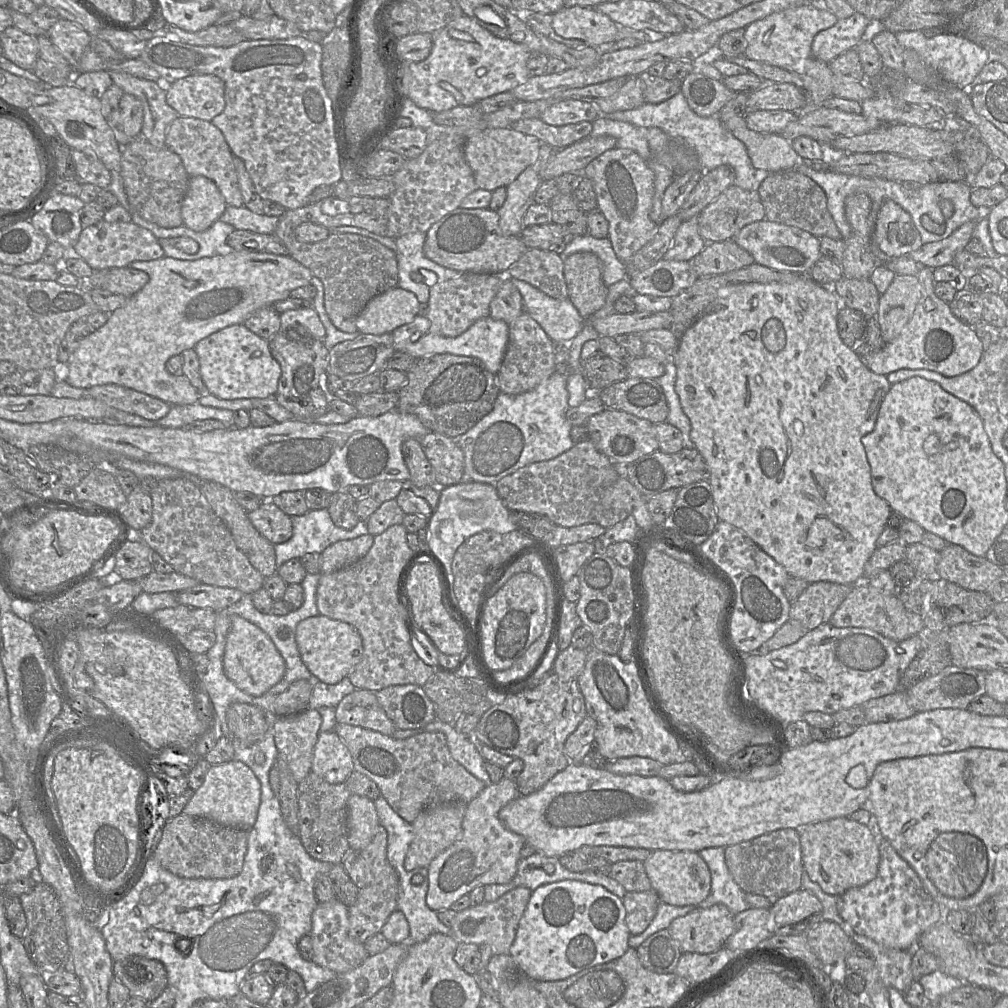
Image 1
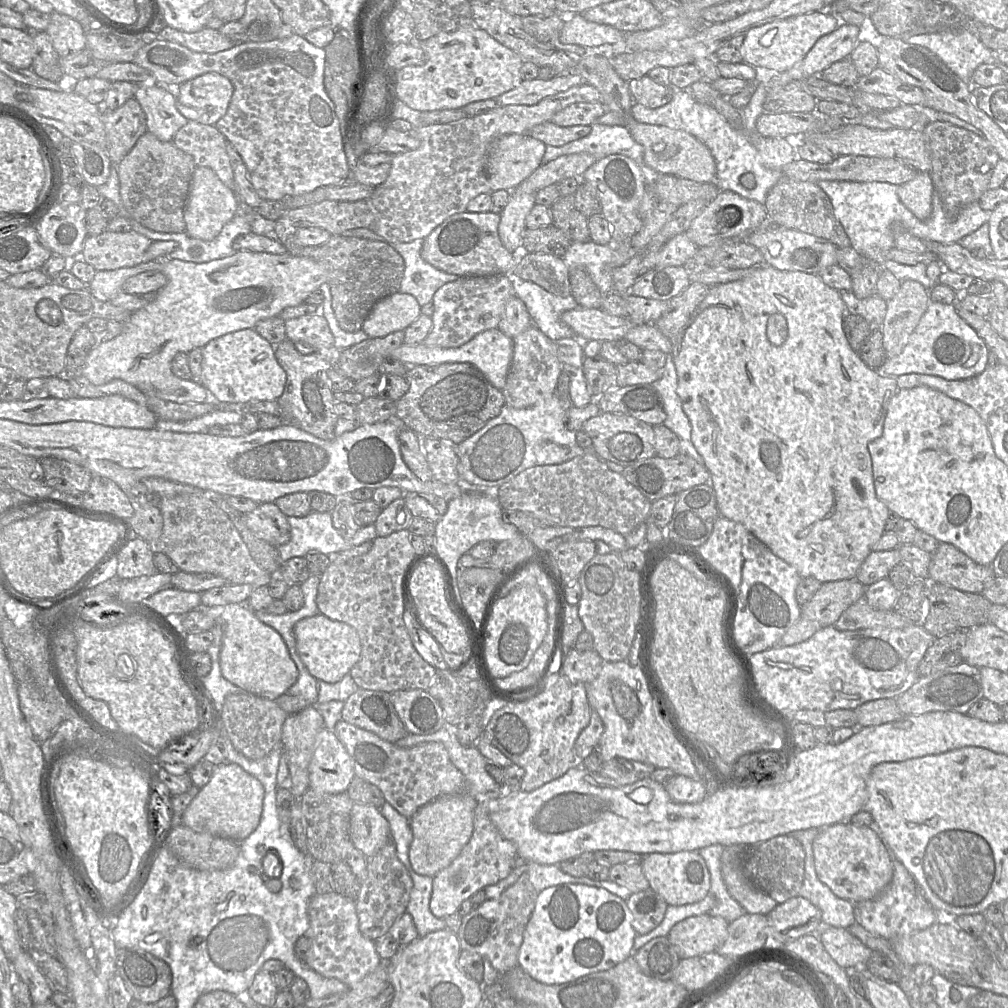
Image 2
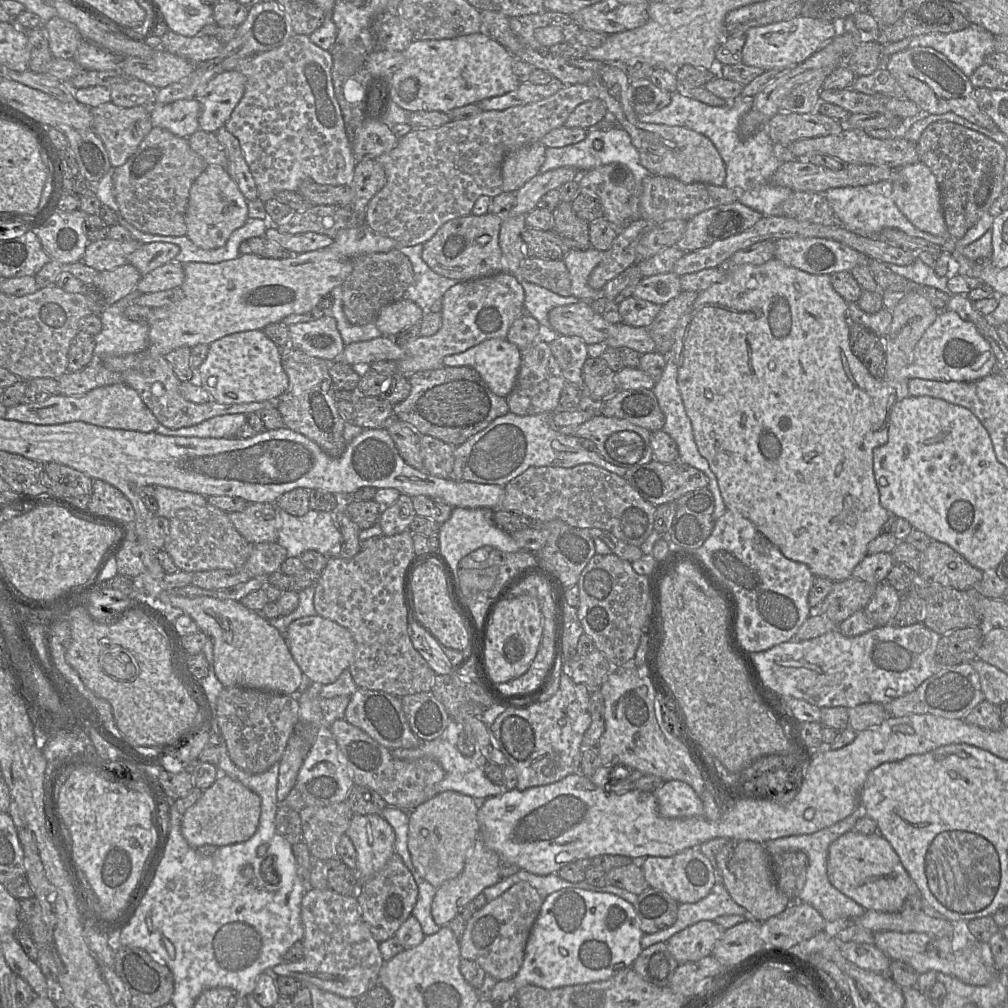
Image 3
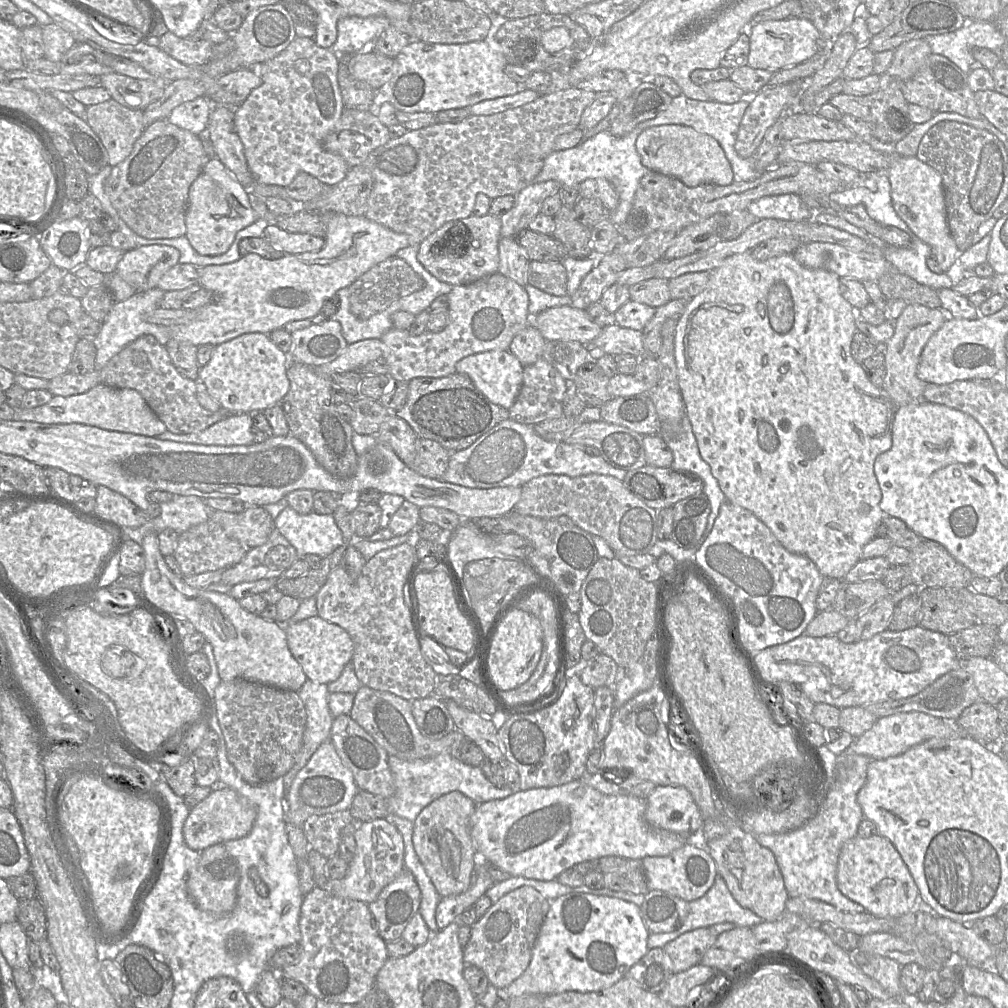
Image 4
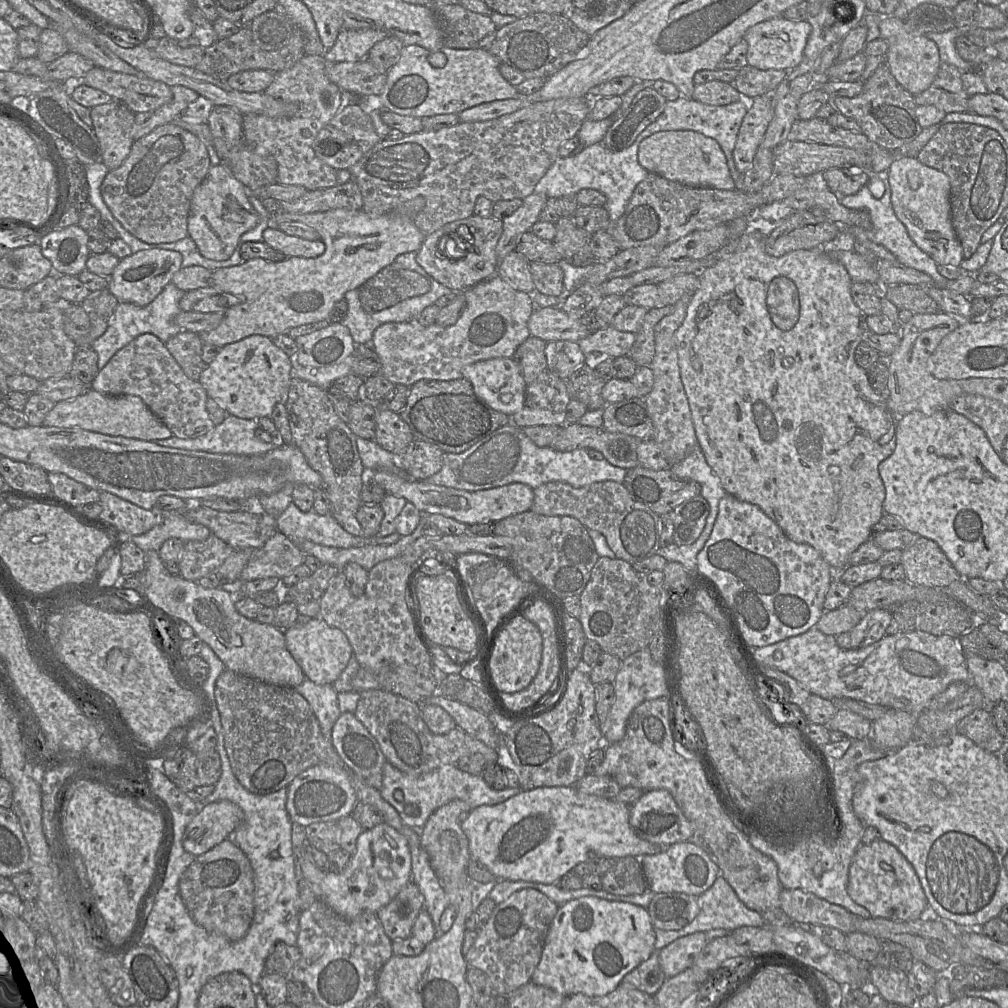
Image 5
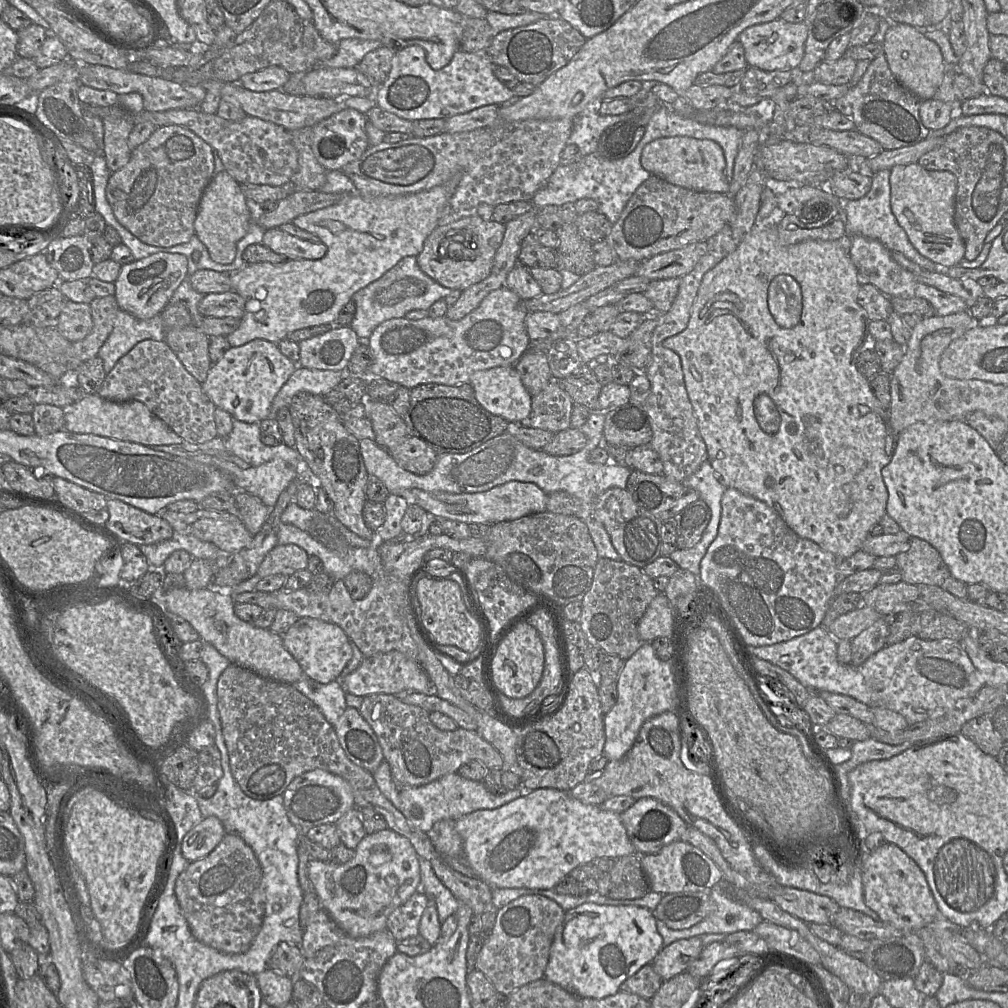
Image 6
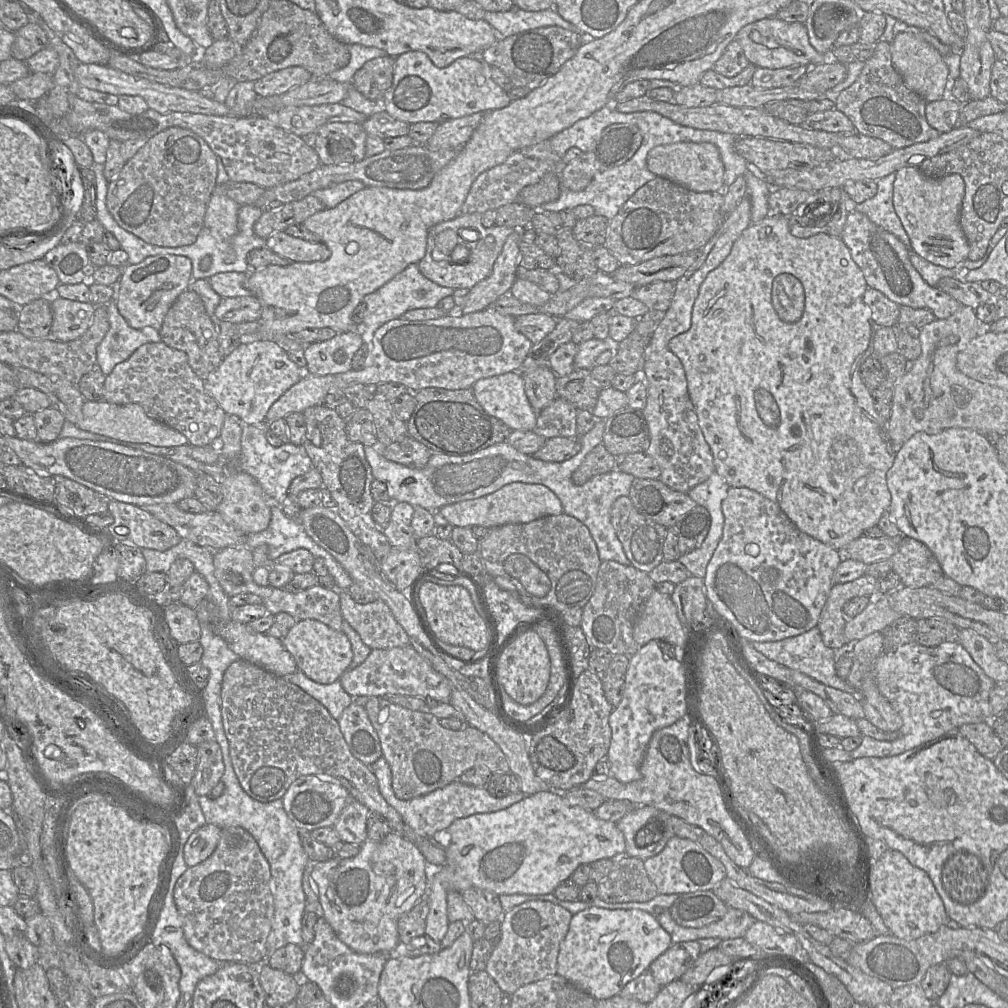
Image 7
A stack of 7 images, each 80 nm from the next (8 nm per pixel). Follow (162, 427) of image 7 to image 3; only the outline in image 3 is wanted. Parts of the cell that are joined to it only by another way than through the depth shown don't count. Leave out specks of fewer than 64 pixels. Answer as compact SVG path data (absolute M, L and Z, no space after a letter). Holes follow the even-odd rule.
M124 383L95 388L80 396L55 394L50 395L43 402L20 403L16 406L7 407L4 419L36 425L57 425L82 421L107 428L140 432L154 432L160 425L138 392Z

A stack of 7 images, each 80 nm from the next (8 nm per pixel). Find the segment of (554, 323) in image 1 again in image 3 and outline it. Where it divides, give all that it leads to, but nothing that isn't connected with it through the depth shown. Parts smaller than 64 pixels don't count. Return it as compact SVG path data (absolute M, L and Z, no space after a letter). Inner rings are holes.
M522 278L518 279L518 281L521 283L525 293L525 313L538 321L544 336L560 336L553 331L549 323L549 312L555 307L576 304L580 300L573 295L568 297L559 296L544 287L530 283Z

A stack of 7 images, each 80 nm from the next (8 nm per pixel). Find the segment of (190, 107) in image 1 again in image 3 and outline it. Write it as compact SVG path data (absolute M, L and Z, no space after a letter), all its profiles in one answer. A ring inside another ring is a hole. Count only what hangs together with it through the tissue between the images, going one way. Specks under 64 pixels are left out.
M236 70L225 71L201 87L195 99L200 103L199 127L215 133L229 119L243 97L246 78Z

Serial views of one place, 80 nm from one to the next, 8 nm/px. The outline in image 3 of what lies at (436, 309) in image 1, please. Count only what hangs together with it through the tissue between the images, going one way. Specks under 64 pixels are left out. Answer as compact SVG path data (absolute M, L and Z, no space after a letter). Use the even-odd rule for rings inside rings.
M508 272L456 283L441 298L442 325L438 332L400 344L405 356L397 361L399 374L409 379L417 372L444 367L443 360L447 356L463 353L486 340L506 339L513 322L525 313L524 297L517 276Z

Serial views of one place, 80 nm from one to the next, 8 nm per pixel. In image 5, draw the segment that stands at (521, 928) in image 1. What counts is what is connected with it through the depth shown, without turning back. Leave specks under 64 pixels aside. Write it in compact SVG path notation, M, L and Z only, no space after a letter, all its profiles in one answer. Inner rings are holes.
M583 896L559 905L547 932L541 959L530 982L548 987L563 996L582 993L603 996L617 988L622 978L655 950L655 931L648 911L638 905Z

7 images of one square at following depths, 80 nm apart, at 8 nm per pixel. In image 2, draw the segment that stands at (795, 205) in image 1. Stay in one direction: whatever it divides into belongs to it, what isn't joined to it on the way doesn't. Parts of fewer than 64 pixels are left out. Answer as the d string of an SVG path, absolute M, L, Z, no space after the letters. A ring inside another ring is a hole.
M783 175L769 191L764 206L767 221L775 226L795 229L826 239L837 247L850 247L850 240L834 215L830 198L816 183L797 181Z

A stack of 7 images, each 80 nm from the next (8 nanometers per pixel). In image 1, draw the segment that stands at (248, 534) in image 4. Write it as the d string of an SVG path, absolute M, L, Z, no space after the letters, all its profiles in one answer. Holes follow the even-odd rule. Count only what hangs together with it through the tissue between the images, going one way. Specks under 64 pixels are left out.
M265 501L257 510L248 512L252 525L272 544L288 541L293 535L291 516L272 501Z

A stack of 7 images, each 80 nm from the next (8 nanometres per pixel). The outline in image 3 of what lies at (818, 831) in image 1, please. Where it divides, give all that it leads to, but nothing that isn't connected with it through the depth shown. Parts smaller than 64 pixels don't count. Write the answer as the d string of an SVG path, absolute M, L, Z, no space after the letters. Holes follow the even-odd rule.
M853 829L834 840L828 849L827 877L836 889L865 910L896 912L903 907L909 896L919 895L916 884L902 865L898 854L879 832L865 835Z

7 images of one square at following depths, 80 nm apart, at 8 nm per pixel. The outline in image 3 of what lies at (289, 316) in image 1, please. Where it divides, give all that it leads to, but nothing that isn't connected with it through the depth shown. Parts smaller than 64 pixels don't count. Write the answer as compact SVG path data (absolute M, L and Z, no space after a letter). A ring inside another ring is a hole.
M331 316L292 324L288 331L292 348L328 362L336 360L345 348L336 320Z

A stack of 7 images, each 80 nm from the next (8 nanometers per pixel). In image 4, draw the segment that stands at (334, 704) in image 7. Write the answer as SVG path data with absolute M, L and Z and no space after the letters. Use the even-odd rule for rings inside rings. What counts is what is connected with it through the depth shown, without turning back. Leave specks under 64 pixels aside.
M307 679L297 692L304 703L307 719L302 745L295 755L295 763L283 776L285 805L287 805L290 787L298 772L308 763L317 748L323 742L330 740L334 717L328 706L330 693L327 685Z

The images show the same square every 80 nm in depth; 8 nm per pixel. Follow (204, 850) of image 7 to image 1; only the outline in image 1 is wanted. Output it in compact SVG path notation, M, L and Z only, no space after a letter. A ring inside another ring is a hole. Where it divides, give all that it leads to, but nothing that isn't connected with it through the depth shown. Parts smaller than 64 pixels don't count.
M231 760L210 766L203 784L194 792L182 813L225 827L247 830L248 834L256 822L260 798L261 784L253 771L243 762Z

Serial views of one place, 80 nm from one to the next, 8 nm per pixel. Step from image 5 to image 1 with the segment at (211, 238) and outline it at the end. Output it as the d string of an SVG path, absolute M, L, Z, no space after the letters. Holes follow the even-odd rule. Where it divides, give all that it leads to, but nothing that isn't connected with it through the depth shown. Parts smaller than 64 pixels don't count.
M200 175L190 177L181 208L183 225L196 232L205 231L219 220L226 207L212 180Z

